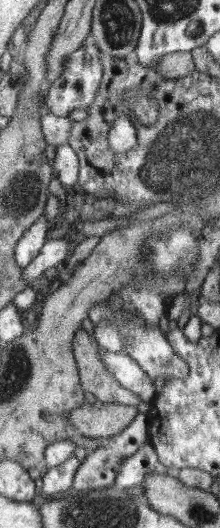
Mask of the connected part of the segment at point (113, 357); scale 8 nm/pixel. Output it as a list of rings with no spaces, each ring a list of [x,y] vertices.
[[[98,346],[103,363],[107,365],[107,369],[113,373],[120,385],[140,397],[142,401],[148,403],[153,401],[156,395],[154,381],[143,372],[142,366],[123,352],[111,352],[103,346]]]

